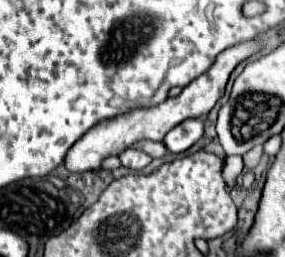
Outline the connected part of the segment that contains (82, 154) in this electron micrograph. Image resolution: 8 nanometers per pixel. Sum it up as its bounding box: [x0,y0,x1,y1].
[65,40,263,172]

